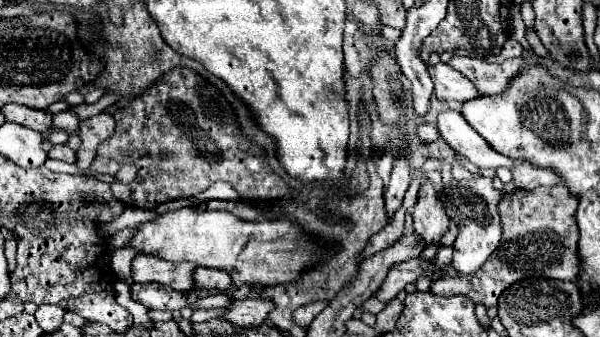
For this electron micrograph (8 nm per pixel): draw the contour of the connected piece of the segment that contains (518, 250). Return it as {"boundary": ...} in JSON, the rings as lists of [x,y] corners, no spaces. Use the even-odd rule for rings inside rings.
{"boundary":[[[565,185],[535,187],[535,191],[507,193],[499,203],[503,237],[499,247],[475,275],[447,275],[431,283],[435,295],[465,295],[473,303],[495,307],[499,295],[513,283],[527,277],[579,281],[579,227],[575,223],[577,195]]]}

